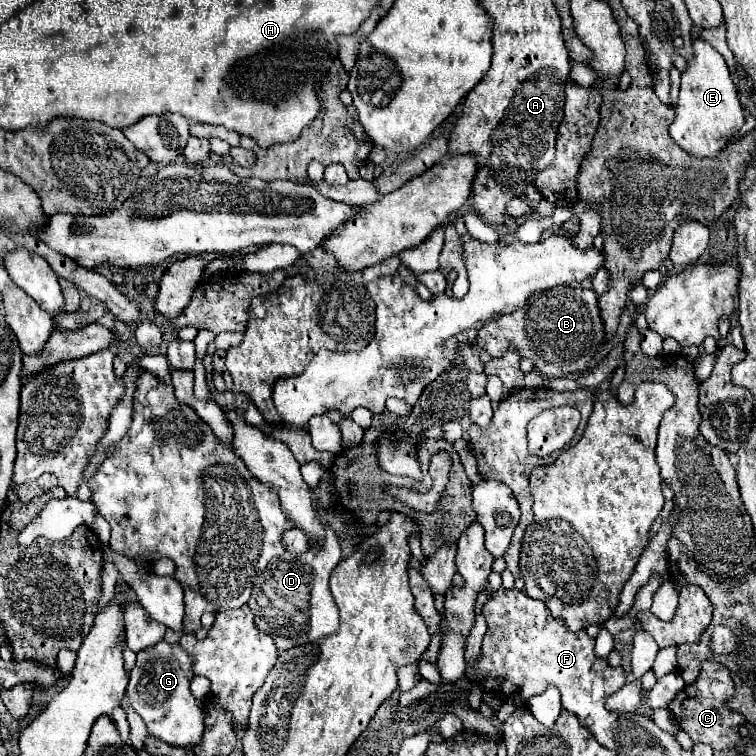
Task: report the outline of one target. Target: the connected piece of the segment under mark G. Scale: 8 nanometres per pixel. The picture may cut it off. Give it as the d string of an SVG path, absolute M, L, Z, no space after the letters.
M166 641L140 651L136 667L130 671L126 691L130 707L144 719L152 737L158 737L174 747L194 747L194 743L200 743L204 733L202 703L190 693L192 677L192 657L186 655L178 645L168 645Z

